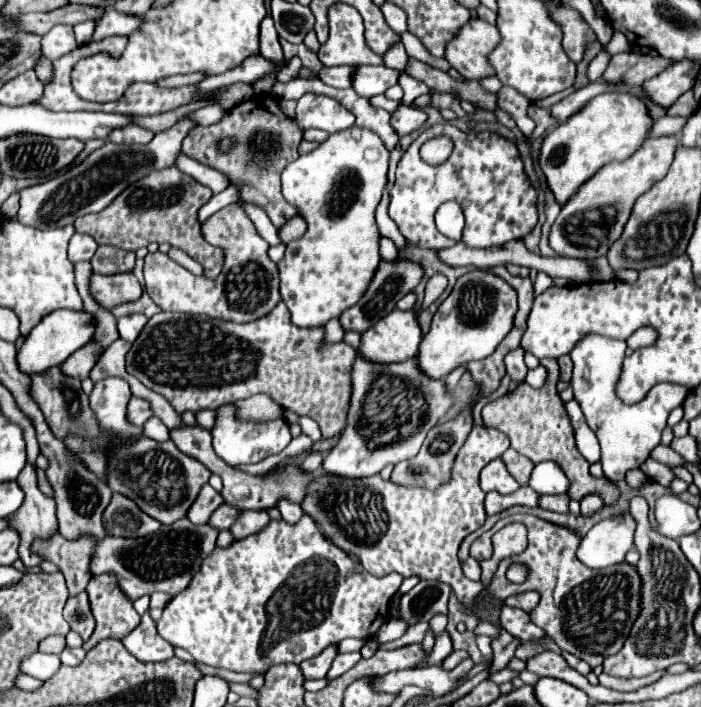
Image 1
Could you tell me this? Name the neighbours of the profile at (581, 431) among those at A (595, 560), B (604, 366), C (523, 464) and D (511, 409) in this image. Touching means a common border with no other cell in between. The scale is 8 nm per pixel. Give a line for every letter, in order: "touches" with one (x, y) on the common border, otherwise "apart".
A: apart
B: touches (589, 427)
C: apart
D: touches (574, 435)

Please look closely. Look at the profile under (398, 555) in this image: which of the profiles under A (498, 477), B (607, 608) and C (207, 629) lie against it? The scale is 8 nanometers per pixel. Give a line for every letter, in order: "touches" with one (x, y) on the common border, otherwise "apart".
A: touches (480, 473)
B: touches (476, 597)
C: touches (325, 534)

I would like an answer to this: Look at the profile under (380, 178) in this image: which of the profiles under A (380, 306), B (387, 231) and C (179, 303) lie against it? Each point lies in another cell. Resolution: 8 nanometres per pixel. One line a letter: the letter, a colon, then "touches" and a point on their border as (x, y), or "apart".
A: touches (364, 293)
B: touches (375, 212)
C: touches (278, 282)

